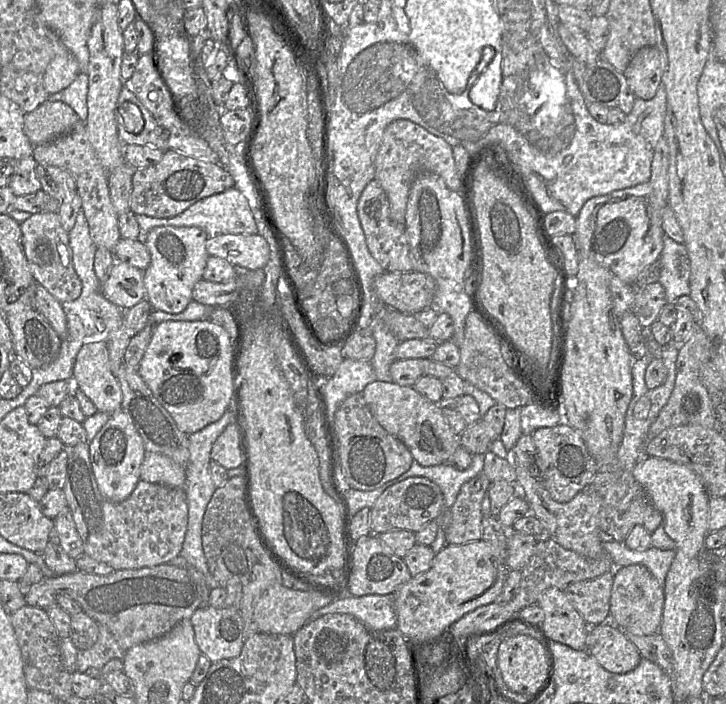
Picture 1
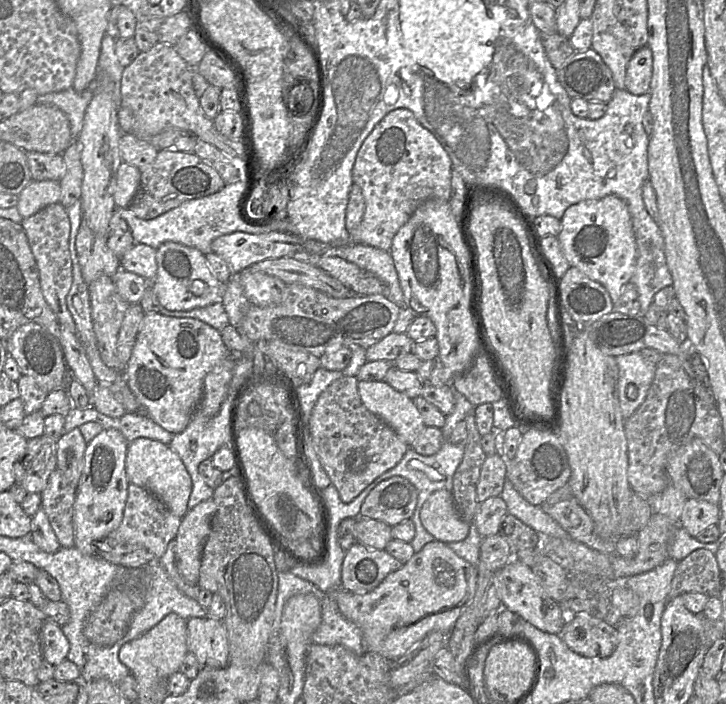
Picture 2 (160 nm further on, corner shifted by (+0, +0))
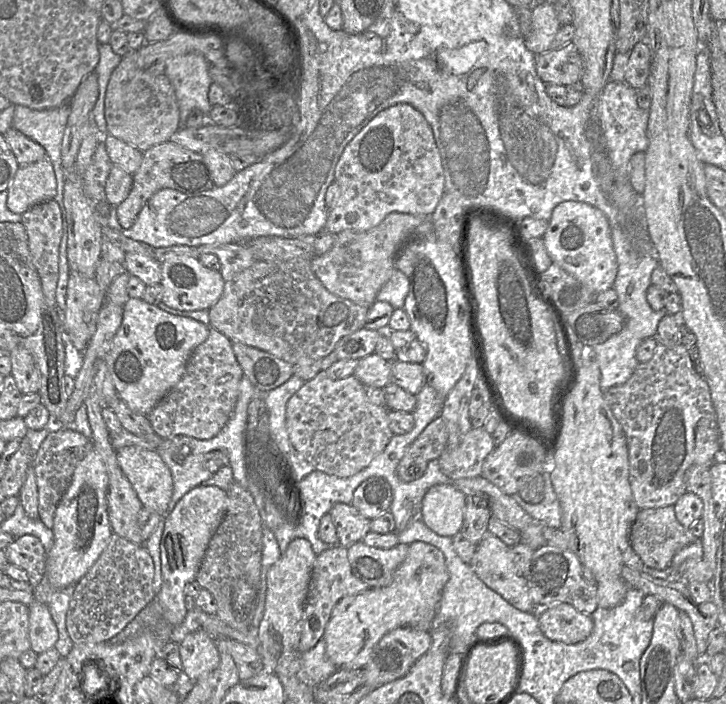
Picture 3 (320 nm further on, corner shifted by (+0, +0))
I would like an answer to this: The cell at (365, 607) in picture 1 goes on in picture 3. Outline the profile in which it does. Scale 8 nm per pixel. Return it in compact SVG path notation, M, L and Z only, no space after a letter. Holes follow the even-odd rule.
M321 639L312 649L300 653L301 669L296 675L310 688L325 681L336 672L327 659L325 641Z

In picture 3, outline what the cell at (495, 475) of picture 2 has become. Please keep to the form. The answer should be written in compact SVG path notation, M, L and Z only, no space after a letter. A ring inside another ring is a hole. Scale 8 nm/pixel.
M472 428L456 447L446 447L437 459L441 471L452 480L481 476L485 458L494 450L491 434Z

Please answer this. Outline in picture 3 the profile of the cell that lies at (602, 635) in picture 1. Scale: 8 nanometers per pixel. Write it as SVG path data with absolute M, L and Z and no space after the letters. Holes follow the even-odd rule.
M566 603L552 604L540 610L537 614L539 629L551 641L564 644L576 644L584 641L593 630L593 620L590 615L577 611L572 605Z

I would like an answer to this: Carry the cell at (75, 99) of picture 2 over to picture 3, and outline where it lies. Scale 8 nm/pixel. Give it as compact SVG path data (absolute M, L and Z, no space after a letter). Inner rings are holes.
M67 104L45 110L34 110L23 105L15 105L12 120L13 128L45 149L54 168L58 195L64 191L67 179L67 171L61 164L61 147L70 111L70 106Z

